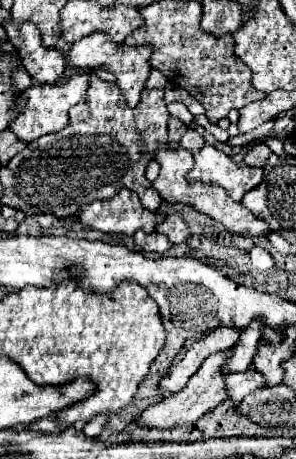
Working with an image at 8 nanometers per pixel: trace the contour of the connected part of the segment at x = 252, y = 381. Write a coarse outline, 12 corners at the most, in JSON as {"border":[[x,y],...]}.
{"border":[[253,367],[225,377],[227,399],[239,405],[243,397],[265,387]]}

